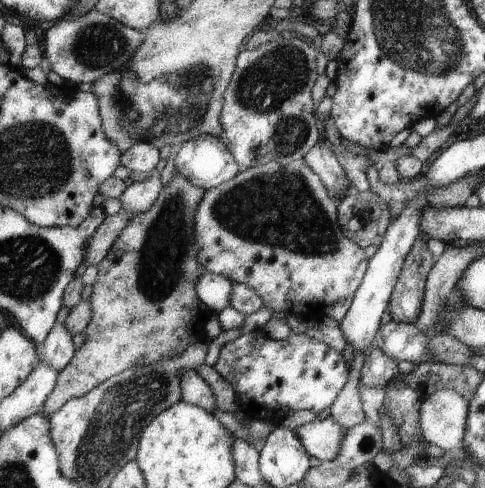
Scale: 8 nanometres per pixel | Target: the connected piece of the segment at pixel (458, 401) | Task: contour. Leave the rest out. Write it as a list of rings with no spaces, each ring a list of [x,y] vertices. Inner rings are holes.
[[[442,389],[423,397],[420,410],[422,440],[445,451],[463,444],[469,400],[460,393]]]

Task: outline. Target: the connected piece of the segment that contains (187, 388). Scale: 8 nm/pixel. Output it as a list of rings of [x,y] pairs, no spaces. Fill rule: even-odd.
[[[184,369],[182,372],[181,392],[182,400],[199,406],[212,413],[217,408],[214,393],[208,383],[197,375],[194,369]]]

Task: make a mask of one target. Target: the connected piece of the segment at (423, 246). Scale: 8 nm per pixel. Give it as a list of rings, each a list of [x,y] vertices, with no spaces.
[[[416,239],[392,291],[388,310],[394,321],[413,323],[422,312],[423,296],[426,294],[427,276],[435,266],[427,241]]]

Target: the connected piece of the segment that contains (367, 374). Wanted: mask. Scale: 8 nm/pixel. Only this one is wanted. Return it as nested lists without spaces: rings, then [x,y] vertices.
[[[375,347],[365,356],[359,382],[362,386],[384,389],[398,376],[398,361],[389,357],[381,348]]]

